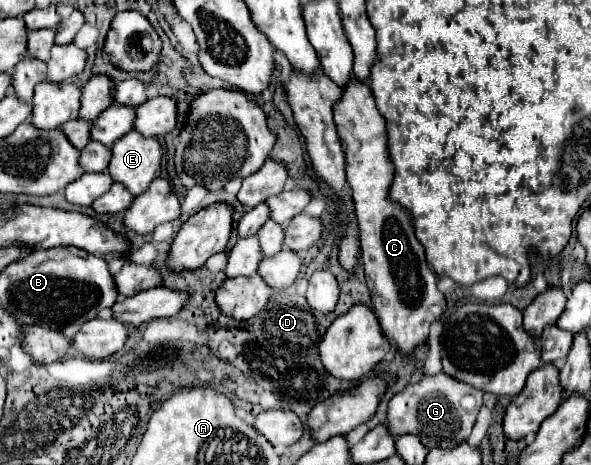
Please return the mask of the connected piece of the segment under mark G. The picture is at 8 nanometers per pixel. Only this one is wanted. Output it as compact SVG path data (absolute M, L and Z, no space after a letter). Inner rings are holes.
M444 372L422 376L418 382L408 384L388 402L388 430L394 436L416 434L420 440L424 440L426 448L456 446L472 432L478 410L482 406L482 394L482 390L472 388L470 384L464 384Z

